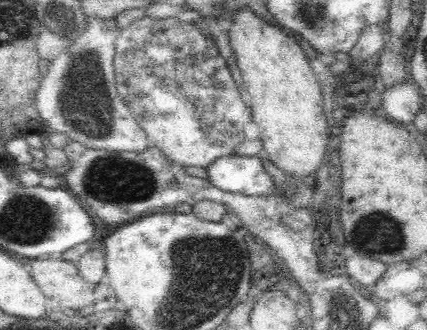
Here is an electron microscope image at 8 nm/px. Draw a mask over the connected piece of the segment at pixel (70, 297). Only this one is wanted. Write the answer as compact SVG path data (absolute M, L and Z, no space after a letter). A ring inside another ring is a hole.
M43 259L43 261L33 261L33 267L28 267L33 281L37 287L51 299L57 301L61 309L79 309L94 306L96 304L93 298L94 288L81 276L76 263L65 259Z

